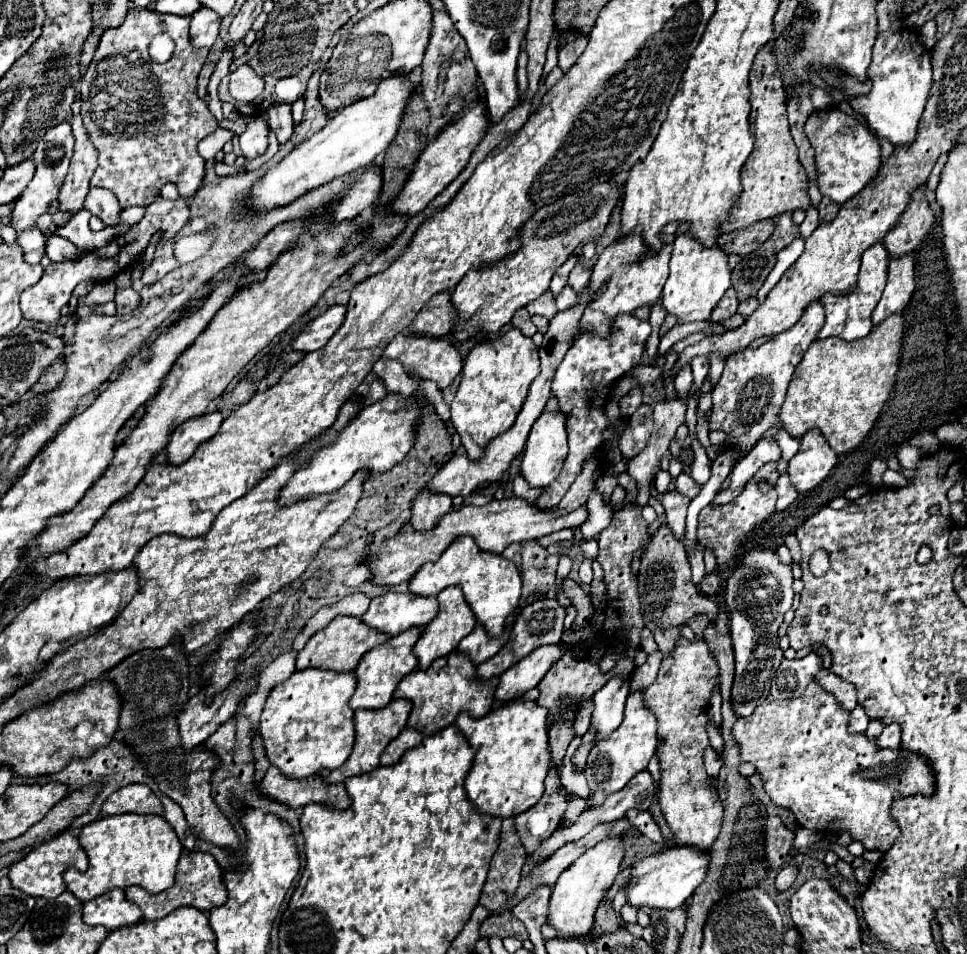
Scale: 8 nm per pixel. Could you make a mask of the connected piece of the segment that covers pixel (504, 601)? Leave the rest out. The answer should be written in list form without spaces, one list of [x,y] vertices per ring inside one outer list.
[[[461,536],[453,540],[453,544],[441,554],[441,560],[427,562],[419,572],[415,572],[415,576],[409,580],[409,590],[419,596],[437,596],[449,584],[457,584],[463,588],[469,598],[471,610],[491,636],[503,634],[505,620],[517,610],[521,598],[521,576],[511,560],[505,560],[499,554],[483,552],[477,548],[471,536]]]

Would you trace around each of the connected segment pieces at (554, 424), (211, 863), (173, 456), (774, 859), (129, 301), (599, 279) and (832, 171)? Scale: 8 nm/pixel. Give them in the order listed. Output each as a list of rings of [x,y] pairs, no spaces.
[[[543,412],[539,420],[533,424],[523,460],[521,460],[521,474],[523,478],[535,486],[535,488],[545,488],[545,484],[551,484],[563,466],[563,460],[567,458],[567,430],[565,430],[565,414],[563,412]]]
[[[189,850],[181,854],[181,860],[177,864],[177,878],[169,890],[159,892],[159,894],[149,894],[147,890],[139,886],[131,886],[125,890],[125,894],[127,894],[127,900],[135,902],[143,910],[143,920],[161,920],[181,906],[193,906],[197,910],[211,910],[219,904],[225,904],[227,900],[225,884],[221,880],[221,868],[215,862],[215,858],[205,852],[189,852]]]
[[[211,412],[201,418],[193,418],[185,424],[181,424],[167,446],[167,462],[169,464],[183,464],[189,460],[189,456],[195,452],[195,448],[209,438],[213,438],[223,422],[221,412]]]
[[[767,818],[765,822],[765,860],[767,868],[779,870],[793,846],[793,832],[783,826],[779,818]]]
[[[117,288],[115,304],[117,304],[117,314],[125,316],[125,314],[135,312],[135,308],[139,308],[141,296],[133,288]]]
[[[631,232],[631,236],[619,236],[613,244],[609,244],[597,258],[589,284],[591,290],[597,290],[607,282],[607,290],[595,294],[595,300],[587,304],[581,318],[581,330],[593,332],[597,336],[609,336],[611,334],[609,326],[615,316],[631,314],[635,308],[641,306],[653,306],[661,296],[663,284],[667,280],[673,240],[675,240],[673,236],[663,234],[663,252],[659,252],[659,256],[647,256],[647,260],[639,260],[639,256],[643,256],[643,238],[639,236],[639,232]]]
[[[837,108],[815,110],[805,122],[805,134],[815,150],[817,184],[823,196],[829,196],[837,204],[845,204],[851,196],[869,184],[871,176],[879,172],[881,148],[877,136],[859,120]]]

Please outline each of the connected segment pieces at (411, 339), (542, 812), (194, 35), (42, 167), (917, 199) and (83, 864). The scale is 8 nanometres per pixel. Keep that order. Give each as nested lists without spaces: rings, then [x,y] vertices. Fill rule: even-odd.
[[[405,332],[405,334],[397,334],[393,338],[393,342],[385,348],[385,358],[393,358],[393,360],[399,360],[405,370],[411,370],[415,372],[417,376],[423,376],[423,378],[429,378],[429,380],[435,380],[439,390],[445,390],[461,372],[461,366],[463,366],[463,360],[461,360],[461,354],[457,352],[457,348],[447,340],[447,338],[441,338],[441,340],[433,340],[429,336],[415,336],[411,332]]]
[[[563,764],[553,766],[549,770],[545,778],[545,794],[541,796],[541,800],[529,810],[525,810],[523,814],[515,816],[517,834],[523,846],[527,848],[527,854],[531,854],[543,840],[547,840],[547,836],[551,836],[551,832],[559,828],[559,822],[567,808],[565,794],[559,792],[561,790],[561,768]]]
[[[201,8],[191,18],[191,42],[197,48],[211,48],[219,36],[221,20],[209,8]]]
[[[63,122],[55,128],[49,128],[47,134],[43,136],[43,140],[39,142],[37,150],[35,150],[35,164],[37,164],[37,172],[35,178],[31,180],[31,184],[27,186],[27,190],[23,192],[23,196],[15,202],[13,208],[13,228],[17,232],[29,230],[35,226],[37,218],[45,212],[51,210],[51,202],[57,200],[59,190],[63,186],[63,178],[67,174],[69,168],[69,160],[73,156],[73,134],[71,134],[71,124]]]
[[[927,184],[919,186],[917,192],[911,194],[909,208],[903,210],[903,216],[895,222],[895,228],[887,232],[883,238],[883,244],[891,258],[899,258],[903,254],[909,254],[917,248],[917,244],[927,236],[935,222],[935,214],[925,198]]]
[[[67,830],[61,836],[53,838],[51,842],[45,842],[37,848],[33,848],[23,860],[19,860],[15,866],[9,868],[9,880],[13,884],[13,888],[19,888],[21,892],[27,892],[29,896],[41,896],[41,898],[55,898],[65,890],[65,882],[63,882],[63,872],[67,868],[71,868],[75,864],[77,870],[85,872],[89,862],[87,862],[87,854],[83,852],[83,848],[79,846],[79,840]]]

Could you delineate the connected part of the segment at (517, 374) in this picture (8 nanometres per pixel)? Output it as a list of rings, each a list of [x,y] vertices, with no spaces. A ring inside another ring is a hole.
[[[509,328],[503,336],[473,346],[465,358],[461,384],[451,404],[453,426],[457,428],[465,452],[471,460],[477,460],[483,454],[489,440],[511,428],[537,374],[539,350],[531,338],[521,334],[519,328]]]

